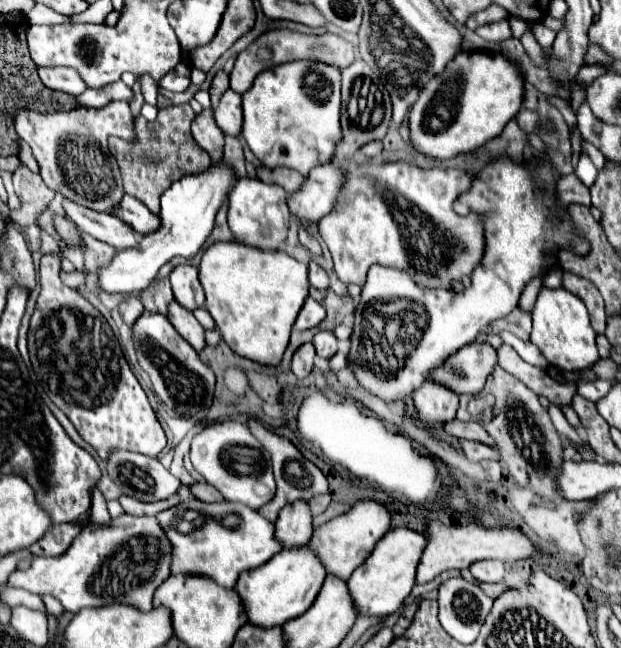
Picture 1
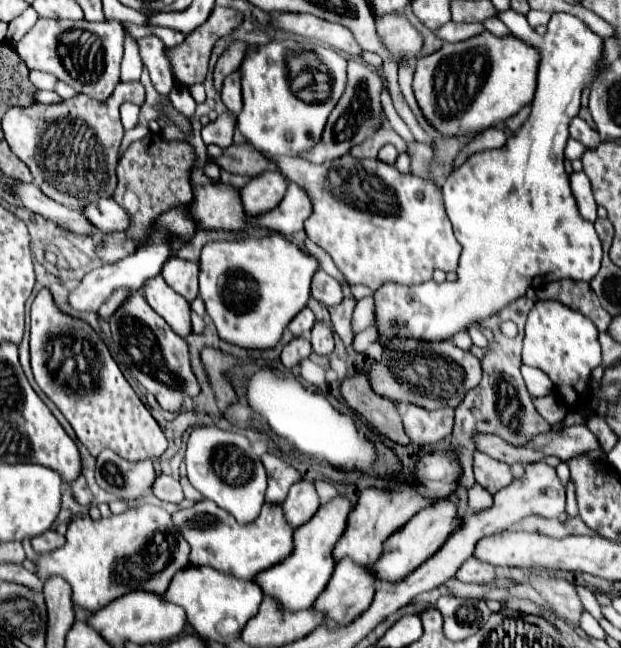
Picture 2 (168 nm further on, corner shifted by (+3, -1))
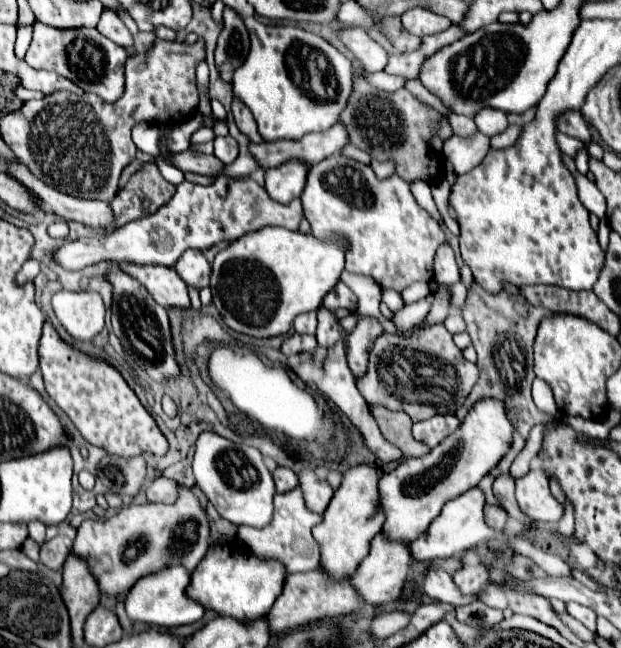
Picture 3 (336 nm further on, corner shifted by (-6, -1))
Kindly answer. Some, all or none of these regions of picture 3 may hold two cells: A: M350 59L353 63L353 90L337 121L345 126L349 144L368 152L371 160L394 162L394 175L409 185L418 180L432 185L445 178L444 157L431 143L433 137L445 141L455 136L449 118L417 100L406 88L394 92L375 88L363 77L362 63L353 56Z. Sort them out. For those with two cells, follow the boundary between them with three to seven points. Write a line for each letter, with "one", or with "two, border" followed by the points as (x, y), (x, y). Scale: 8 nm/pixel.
A: one

